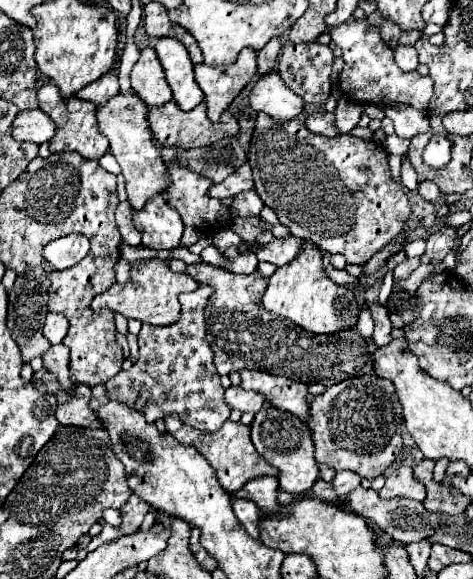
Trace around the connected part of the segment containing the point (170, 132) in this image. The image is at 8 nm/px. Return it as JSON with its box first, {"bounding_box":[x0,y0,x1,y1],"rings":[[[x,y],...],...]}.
{"bounding_box":[148,101,238,149],"rings":[[[168,101],[166,105],[162,105],[160,109],[150,109],[148,113],[148,123],[150,129],[154,133],[154,137],[162,143],[162,145],[172,145],[172,147],[180,147],[180,149],[192,149],[192,147],[204,147],[210,145],[214,141],[218,141],[220,137],[228,137],[228,135],[238,135],[238,123],[236,119],[224,111],[224,115],[220,117],[220,121],[212,123],[206,117],[206,105],[200,103],[196,109],[192,111],[182,111],[174,101]]]}

